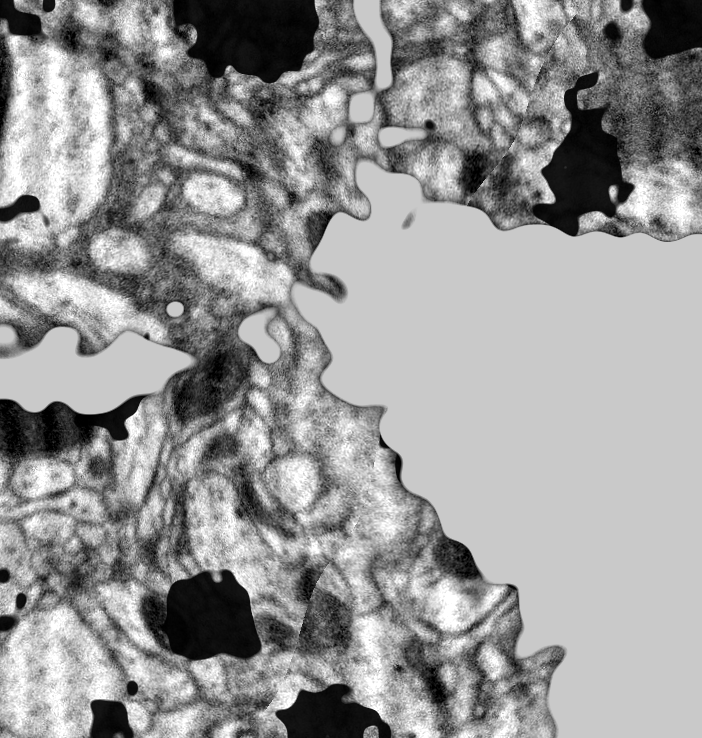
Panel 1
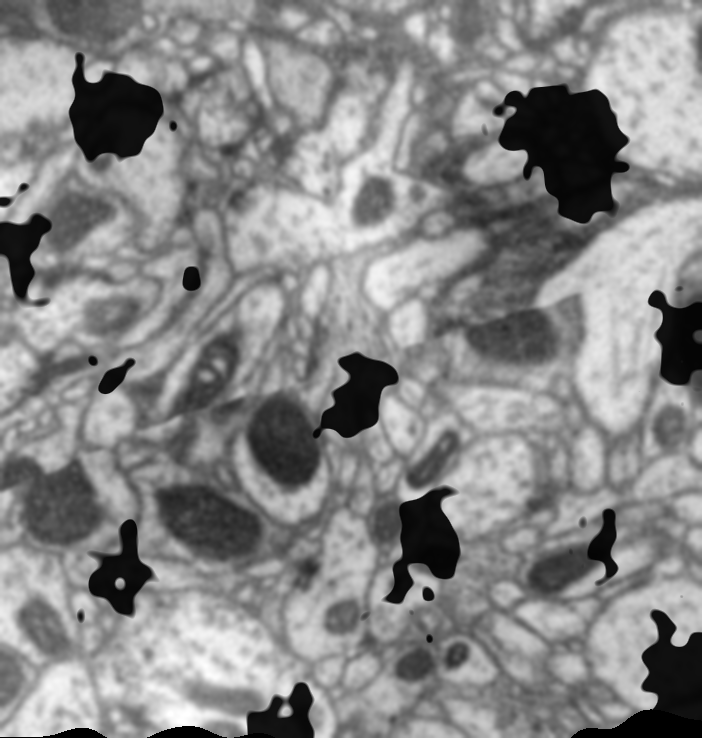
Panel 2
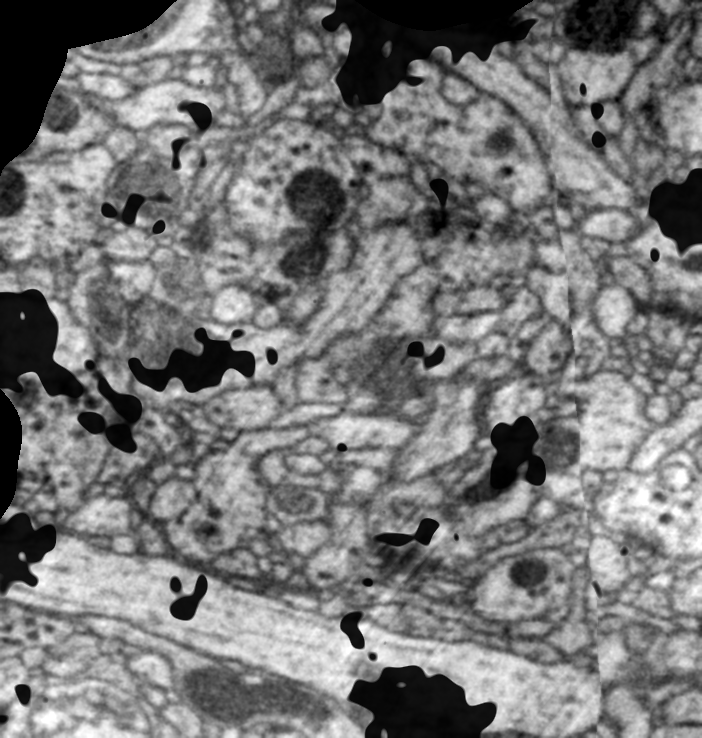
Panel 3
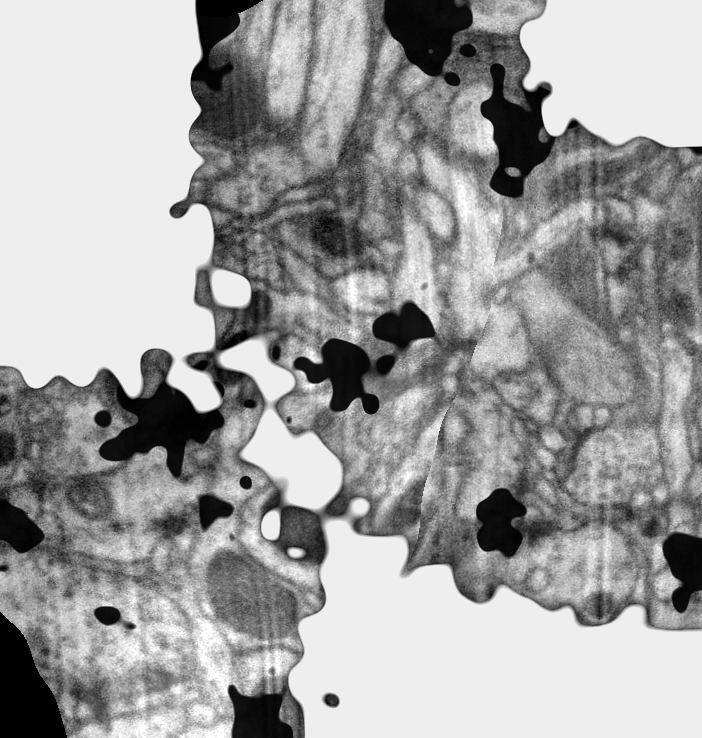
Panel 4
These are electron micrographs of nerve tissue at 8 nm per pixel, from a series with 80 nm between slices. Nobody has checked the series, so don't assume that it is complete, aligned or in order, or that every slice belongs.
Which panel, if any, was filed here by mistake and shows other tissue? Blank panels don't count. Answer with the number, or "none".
3

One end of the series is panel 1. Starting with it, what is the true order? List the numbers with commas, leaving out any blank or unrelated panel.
1, 2, 4

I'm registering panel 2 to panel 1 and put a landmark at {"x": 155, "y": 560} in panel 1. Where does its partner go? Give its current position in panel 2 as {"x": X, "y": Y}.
{"x": 572, "y": 521}

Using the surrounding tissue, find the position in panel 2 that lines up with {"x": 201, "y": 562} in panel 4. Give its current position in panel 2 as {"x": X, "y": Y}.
{"x": 267, "y": 559}

